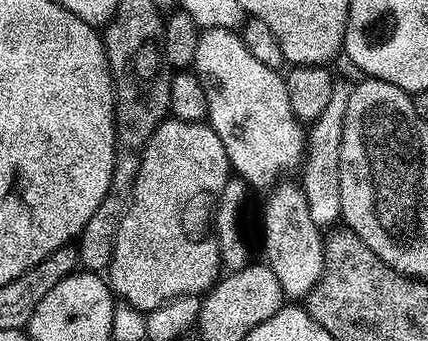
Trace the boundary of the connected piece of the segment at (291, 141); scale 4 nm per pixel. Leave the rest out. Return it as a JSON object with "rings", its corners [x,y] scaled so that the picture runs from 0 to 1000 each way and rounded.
{"rings":[[[521,79],[479,82],[463,109],[451,194],[477,261],[477,284],[486,284],[491,372],[505,390],[505,402],[523,413],[540,493],[572,525],[586,551],[629,551],[631,531],[652,522],[650,501],[699,487],[710,455],[710,372],[689,349],[682,308],[673,308],[668,235],[643,199],[598,179],[598,167],[589,167],[589,155],[575,150],[565,106],[554,88],[535,91]]]}

